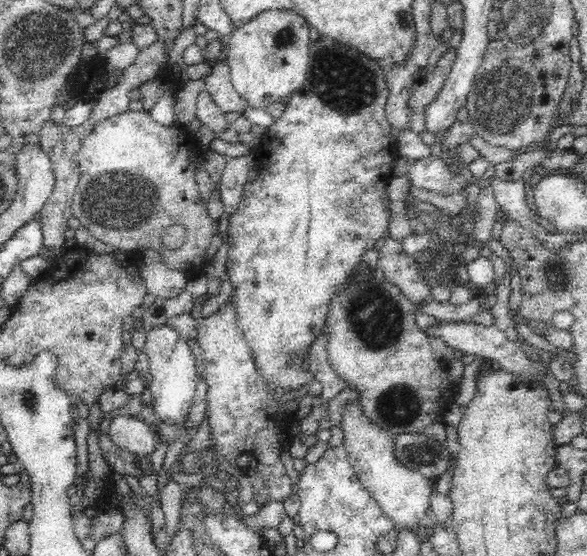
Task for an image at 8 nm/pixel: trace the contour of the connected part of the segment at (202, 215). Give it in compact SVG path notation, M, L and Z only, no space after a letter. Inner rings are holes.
M128 110L124 114L101 119L92 126L78 152L80 180L71 204L72 215L96 239L122 251L126 259L137 265L150 250L158 253L166 265L185 272L188 278L204 275L208 263L204 258L217 224L208 215L208 209L204 208L200 198L196 184L196 162L190 160L190 152L196 152L203 158L206 153L199 146L196 133L174 124L163 126L152 119L150 113ZM174 224L185 228L185 241L178 249L165 249L162 231Z

